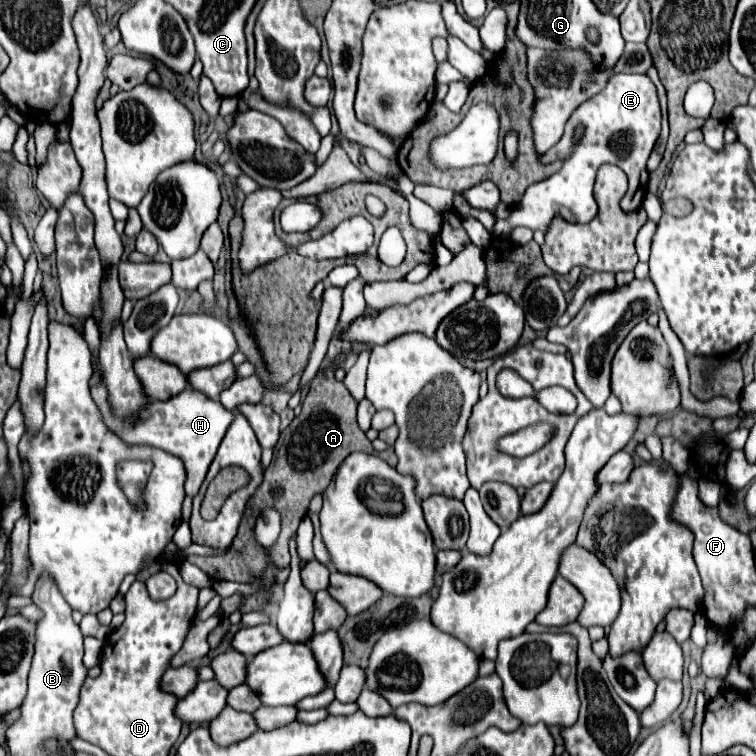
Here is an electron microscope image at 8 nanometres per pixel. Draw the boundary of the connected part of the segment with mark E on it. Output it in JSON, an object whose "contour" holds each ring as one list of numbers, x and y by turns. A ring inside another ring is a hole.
{"contour":[[613,74,603,92,591,96,583,104,575,108,571,118,565,124,565,132,557,146,561,146,559,156,565,158,565,164,559,172,549,176,547,180,535,182,525,190,523,200,511,212,507,220,497,220,495,236,509,236,509,232,517,226,527,226,531,230,541,230,543,234,549,230,551,220,555,216,569,218,585,224,597,216,597,202,593,198,593,184,597,168,605,162,617,164,629,178,629,190,621,198,621,210,633,212,641,208,647,188,647,158,659,138,662,114,653,82,645,74],[583,124,585,136,579,142,573,142,573,130]]}

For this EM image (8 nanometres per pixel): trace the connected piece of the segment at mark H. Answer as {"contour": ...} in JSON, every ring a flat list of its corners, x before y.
{"contour":[[95,364,93,370,99,374,101,382,91,388,91,396,93,396,93,402,97,404,97,408,101,412,101,418,105,422,105,426,111,432,115,432,125,444,147,444,147,446,161,448,161,450,181,458,183,464,185,464,185,470,187,470,185,494,195,496,199,492,201,482,205,480,205,474,207,474,207,468,209,468,211,460,215,458,215,452,221,444,221,438,225,436,225,432,227,432,231,420,235,418,235,414,227,412,219,402,209,400,201,392,195,392,193,388,185,388,183,392,179,392,177,396,171,396,165,402,147,404,147,408,143,408,143,412,131,424,131,416,129,418,117,418,111,412,111,406,109,406,109,400,107,400,107,388,105,388,105,382,103,382,103,370,101,370,99,364]]}

